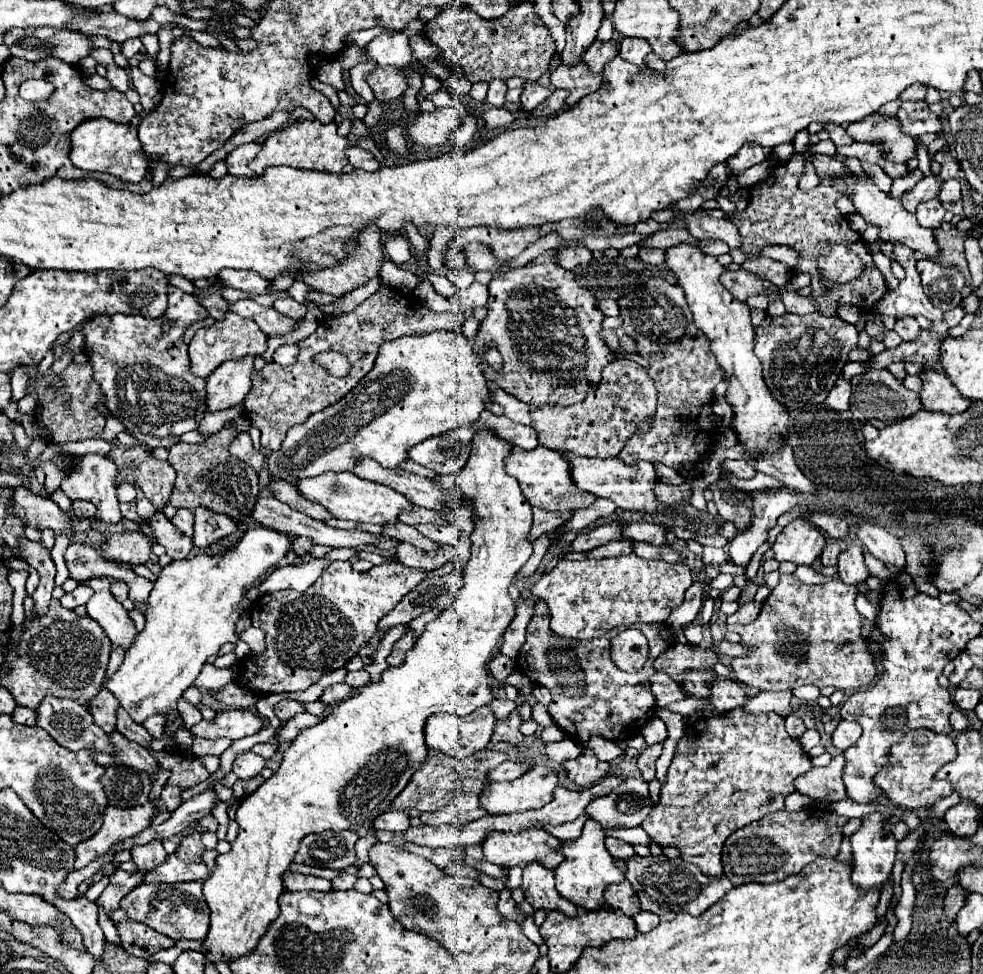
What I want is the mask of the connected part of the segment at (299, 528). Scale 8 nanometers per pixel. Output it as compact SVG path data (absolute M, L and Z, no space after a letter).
M274 496L270 498L258 498L256 506L254 506L254 514L252 514L260 524L268 526L268 528L276 528L278 532L286 532L288 536L304 536L308 540L312 540L314 544L322 544L322 546L330 546L330 548L362 548L366 544L374 544L380 542L384 536L382 534L368 534L368 532L360 532L360 530L336 530L326 526L320 520L314 520L302 512L296 512L292 508L288 508L288 504L282 504L280 500L276 500Z

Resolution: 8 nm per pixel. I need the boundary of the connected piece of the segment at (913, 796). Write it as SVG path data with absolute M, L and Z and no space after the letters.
M926 728L908 732L900 744L894 744L888 752L888 764L880 768L880 772L874 776L874 784L888 796L888 800L906 810L916 810L922 806L932 806L934 802L946 798L952 790L952 784L936 780L936 772L942 764L956 758L956 746L952 736L948 734L936 734Z

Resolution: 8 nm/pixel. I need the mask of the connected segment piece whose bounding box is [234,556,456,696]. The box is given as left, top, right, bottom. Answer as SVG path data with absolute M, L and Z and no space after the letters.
M386 556L384 564L372 566L368 572L356 572L350 562L332 562L306 592L280 590L260 596L252 602L250 620L252 626L266 632L266 650L236 662L236 682L256 696L310 688L324 674L344 668L360 652L362 644L374 636L380 618L422 580L454 570L456 564L448 562L434 572L424 572L400 564L394 556Z

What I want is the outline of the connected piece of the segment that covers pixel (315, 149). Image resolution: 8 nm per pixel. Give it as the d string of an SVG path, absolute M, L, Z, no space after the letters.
M302 120L292 124L288 130L278 132L274 136L270 136L262 150L258 152L258 156L250 162L250 168L254 170L254 174L264 174L264 170L268 166L292 166L292 168L300 168L300 170L328 170L328 172L340 172L348 160L344 150L350 146L350 140L340 136L338 126L334 122L330 124L322 124L318 120Z

